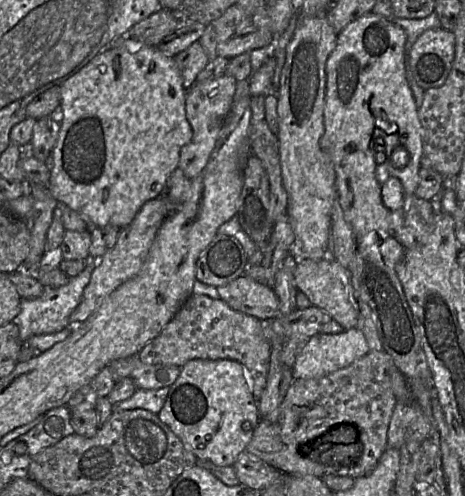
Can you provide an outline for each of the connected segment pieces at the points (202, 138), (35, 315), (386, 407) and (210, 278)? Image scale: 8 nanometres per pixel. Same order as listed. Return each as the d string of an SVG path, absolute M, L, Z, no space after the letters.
M224 74L215 79L208 79L202 82L196 81L188 89L185 108L187 120L193 131L193 137L191 142L180 150L179 168L189 179L200 175L207 165L219 133L234 103L236 87L237 80L228 74Z
M98 259L86 261L84 270L77 276L69 278L66 285L53 288L44 286L42 295L38 298L22 298L21 309L13 322L19 328L20 339L26 342L31 336L59 332L67 327L73 327L70 323L70 315L80 304L85 287L88 285Z
M370 351L368 354L354 361L347 367L332 372L326 376L313 379L293 379L286 396L280 407L279 419L271 422L261 419L256 427L253 437L246 447L246 452L260 458L269 465L275 467L283 474L288 476L306 476L312 475L322 478L326 475L348 476L353 479L363 477L371 473L379 462L380 457L387 448L387 432L393 409L397 402L392 391L392 374L400 371L392 357L383 351Z
M216 234L196 261L196 279L215 287L224 286L244 274L248 261L235 237Z

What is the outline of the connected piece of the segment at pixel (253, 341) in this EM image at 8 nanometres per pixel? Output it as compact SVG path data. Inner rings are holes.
M192 294L162 332L139 352L140 360L149 365L176 365L182 368L193 359L230 359L240 362L248 375L254 397L259 400L267 382L271 343L265 323L234 310L221 298Z

